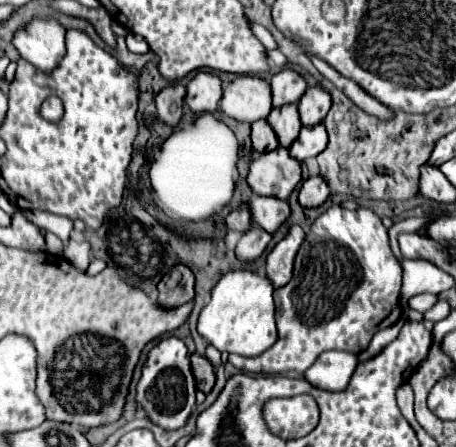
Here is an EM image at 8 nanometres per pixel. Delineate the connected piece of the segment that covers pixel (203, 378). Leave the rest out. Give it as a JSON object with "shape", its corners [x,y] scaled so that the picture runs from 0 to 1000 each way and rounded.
{"shape":[[[425,790],[425,794],[417,799],[417,808],[421,808],[421,830],[425,830],[425,843],[430,843],[434,870],[447,875],[447,879],[461,879],[461,870],[465,870],[469,857],[474,857],[474,839],[469,839],[465,812],[461,812],[452,799],[434,794],[434,790]]]}

